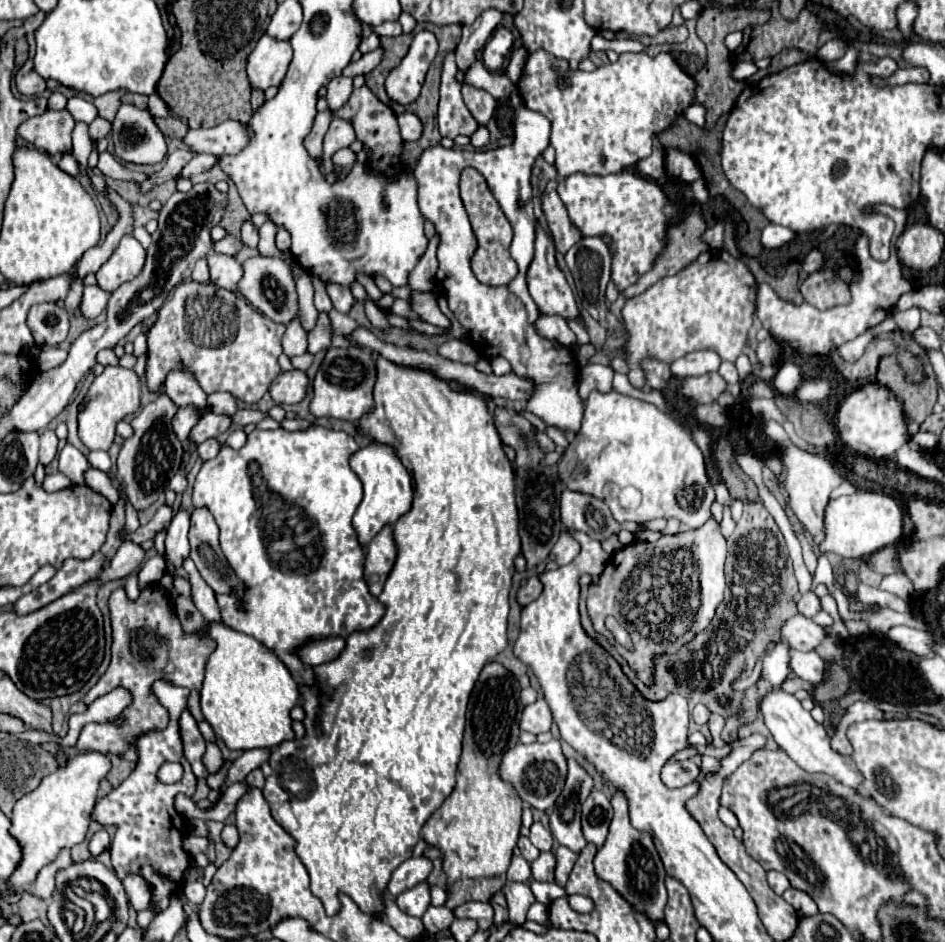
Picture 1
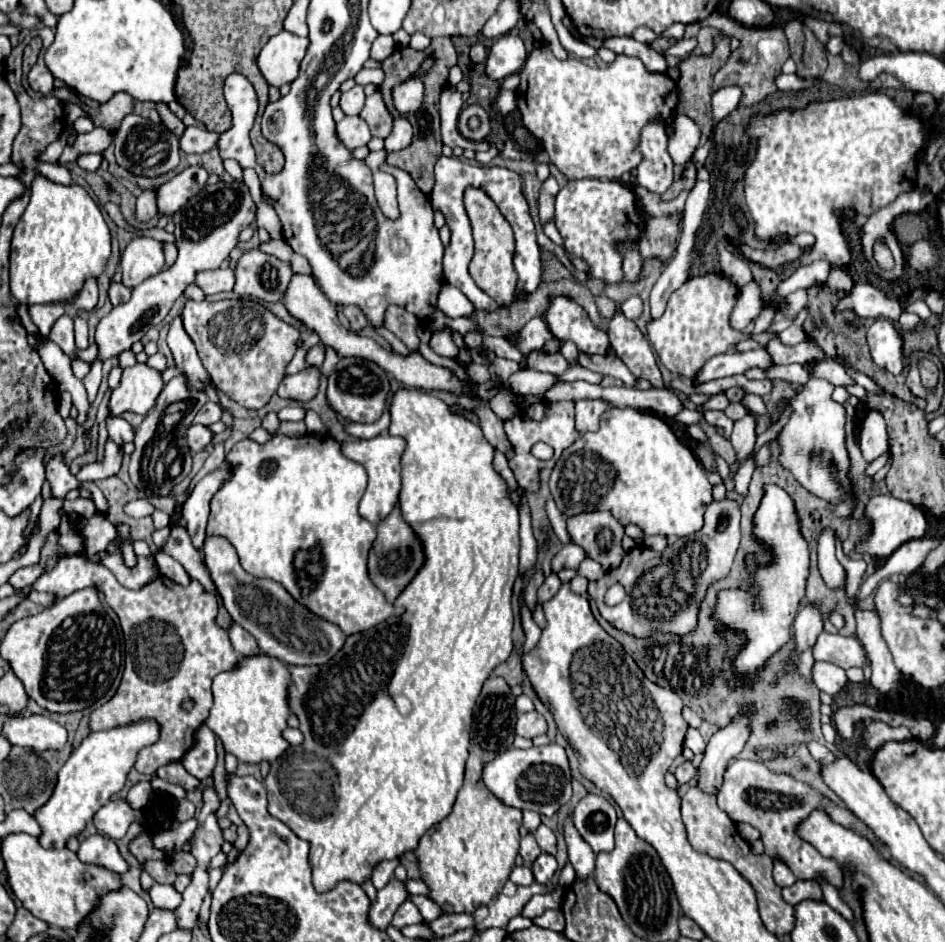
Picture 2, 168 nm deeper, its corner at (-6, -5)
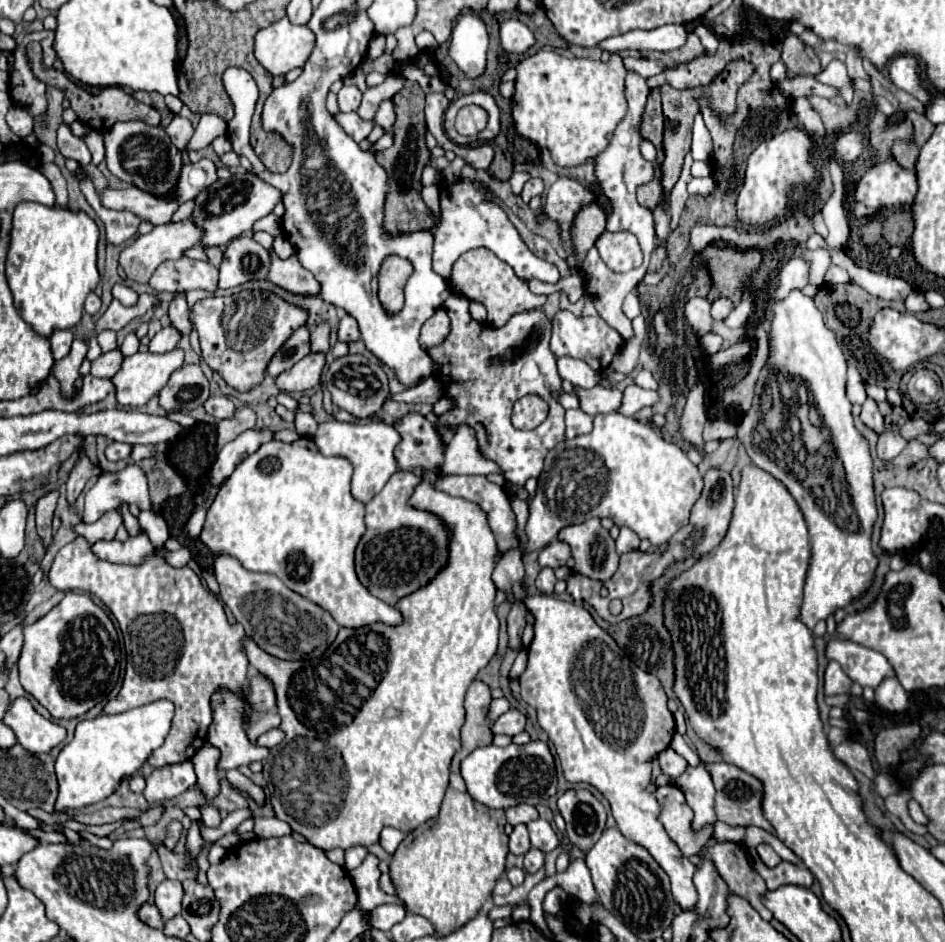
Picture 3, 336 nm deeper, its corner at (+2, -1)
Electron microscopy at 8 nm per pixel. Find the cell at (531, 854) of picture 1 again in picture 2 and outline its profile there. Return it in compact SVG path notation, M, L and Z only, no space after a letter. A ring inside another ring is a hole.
M528 833L526 837L522 837L522 841L520 841L520 855L522 855L522 859L526 861L526 865L534 863L534 859L536 859L540 853L542 853L542 851L540 851L540 847L538 847L538 843L536 843L536 839L534 839L532 833Z

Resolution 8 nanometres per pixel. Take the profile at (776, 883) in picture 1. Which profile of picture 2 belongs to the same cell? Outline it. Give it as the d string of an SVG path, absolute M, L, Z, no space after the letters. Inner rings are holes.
M774 859L774 883L778 887L790 887L796 881L794 873L782 859Z

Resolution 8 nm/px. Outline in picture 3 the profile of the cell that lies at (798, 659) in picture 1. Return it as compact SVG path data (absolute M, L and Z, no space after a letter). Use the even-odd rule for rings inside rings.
M830 661L824 673L824 693L826 695L838 695L838 693L848 693L850 689L850 679L842 671L842 667L836 661Z

